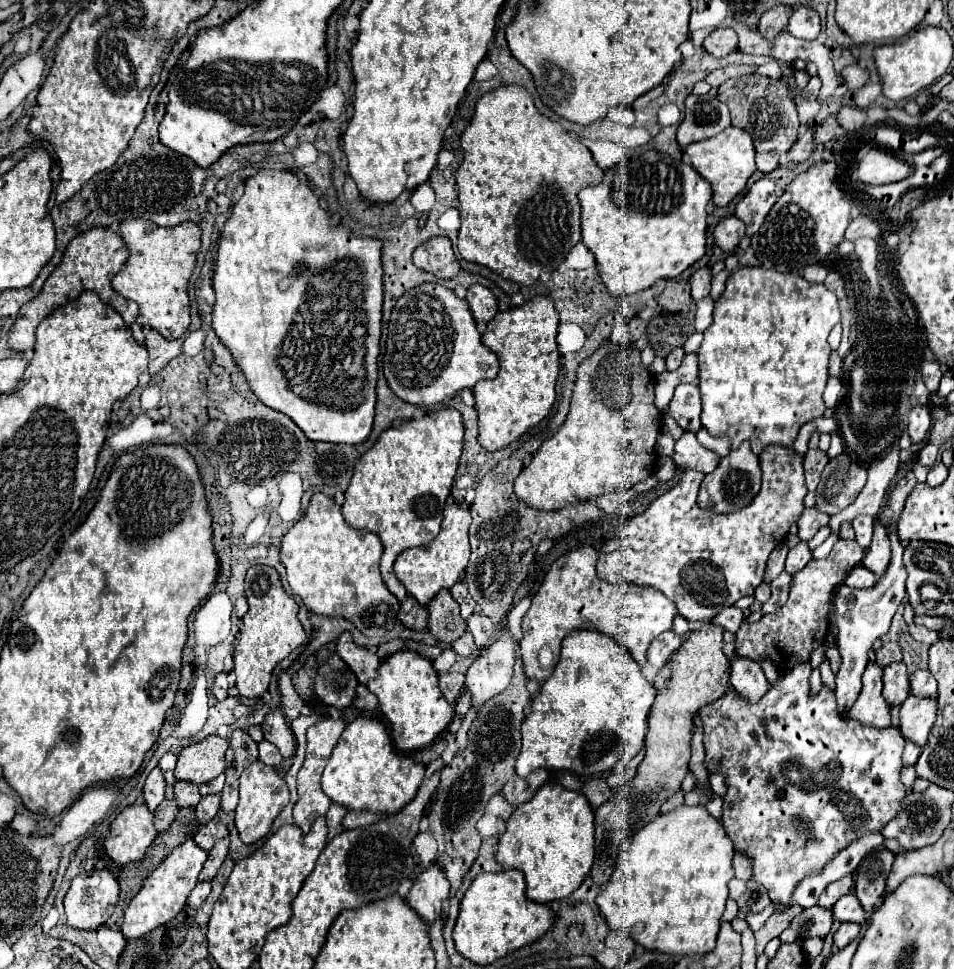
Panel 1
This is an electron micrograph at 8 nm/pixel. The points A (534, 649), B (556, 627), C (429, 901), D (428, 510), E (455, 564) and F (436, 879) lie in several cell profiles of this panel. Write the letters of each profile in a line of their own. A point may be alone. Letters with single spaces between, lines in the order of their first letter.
A B
C F
D
E

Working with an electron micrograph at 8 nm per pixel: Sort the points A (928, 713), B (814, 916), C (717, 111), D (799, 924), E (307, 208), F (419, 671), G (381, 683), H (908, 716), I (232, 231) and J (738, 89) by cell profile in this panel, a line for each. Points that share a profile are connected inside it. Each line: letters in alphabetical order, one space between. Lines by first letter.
A H
B D
C
E I
F G
J

